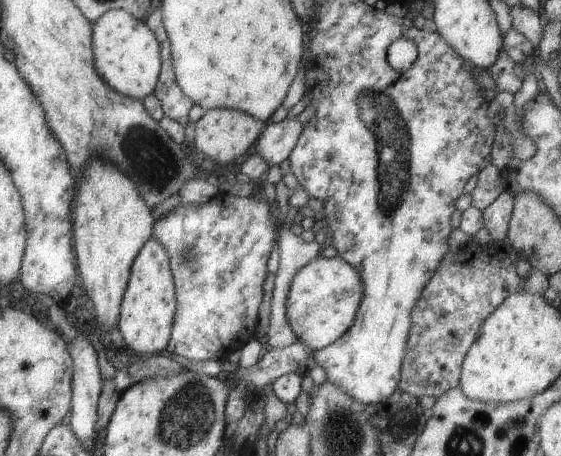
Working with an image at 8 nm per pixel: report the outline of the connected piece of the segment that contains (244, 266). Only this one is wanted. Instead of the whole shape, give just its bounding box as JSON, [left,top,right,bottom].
[152,192,279,361]

